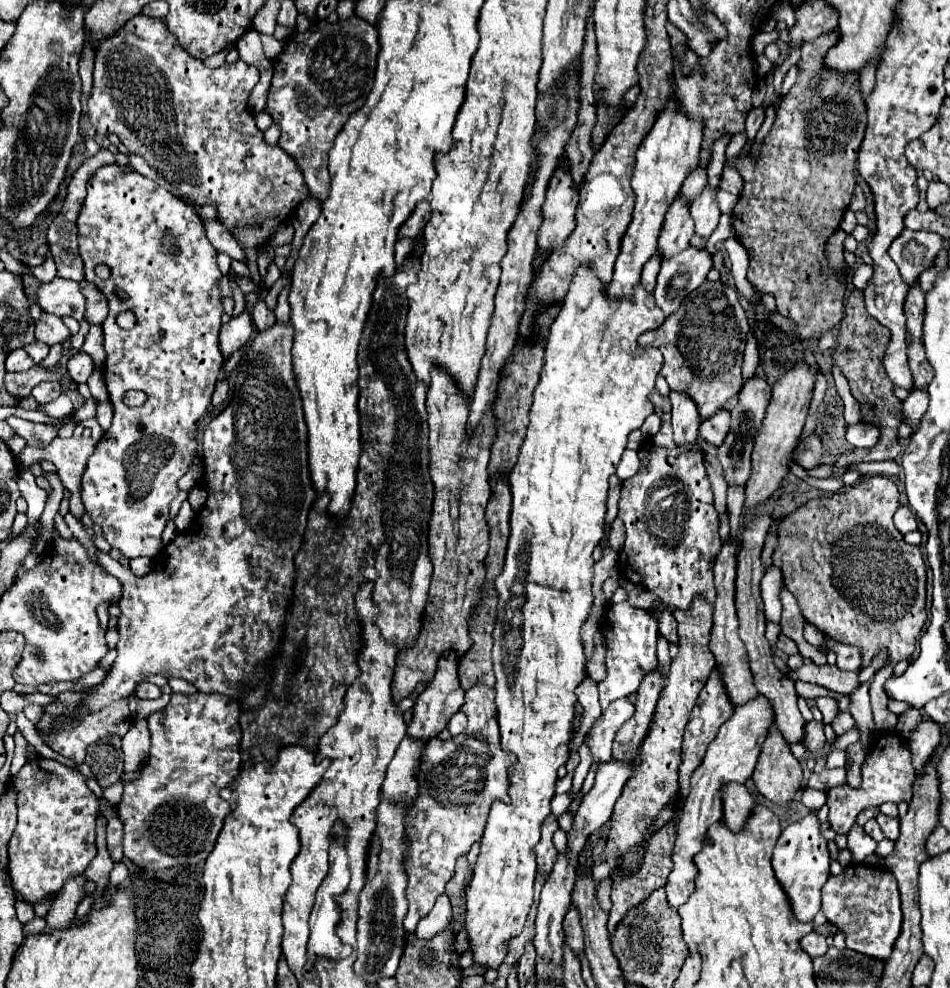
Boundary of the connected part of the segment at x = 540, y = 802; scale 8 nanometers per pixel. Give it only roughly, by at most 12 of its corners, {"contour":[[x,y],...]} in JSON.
{"contour":[[573,275],[509,473],[493,631],[509,799],[467,889],[497,969],[569,759],[609,477],[665,315]]}

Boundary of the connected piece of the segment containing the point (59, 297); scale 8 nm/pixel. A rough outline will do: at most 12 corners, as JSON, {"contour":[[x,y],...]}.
{"contour":[[55,277],[37,289],[45,313],[80,323],[85,299],[77,283]]}

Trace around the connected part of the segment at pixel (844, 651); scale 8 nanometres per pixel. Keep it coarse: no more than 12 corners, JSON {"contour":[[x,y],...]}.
{"contour":[[830,637],[827,645],[837,653],[843,671],[861,669],[861,649]]}

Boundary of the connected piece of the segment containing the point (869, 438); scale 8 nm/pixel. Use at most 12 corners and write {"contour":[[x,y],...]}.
{"contour":[[863,421],[847,429],[853,447],[871,449],[881,429]]}

